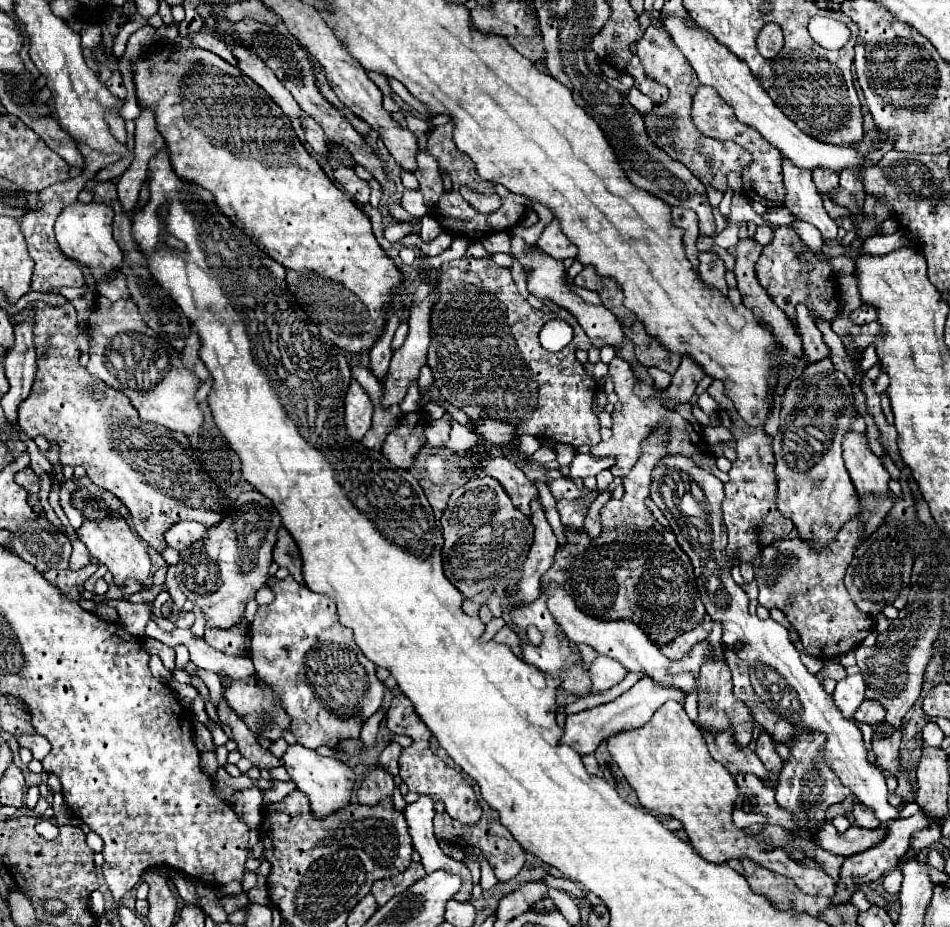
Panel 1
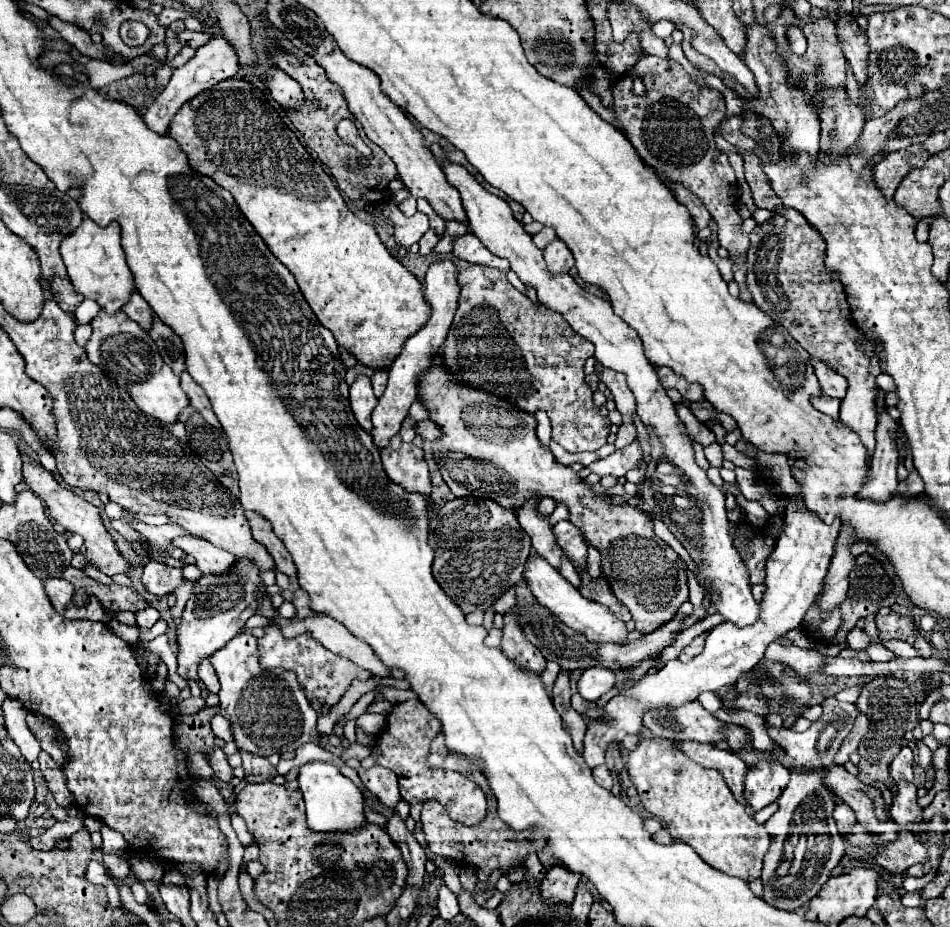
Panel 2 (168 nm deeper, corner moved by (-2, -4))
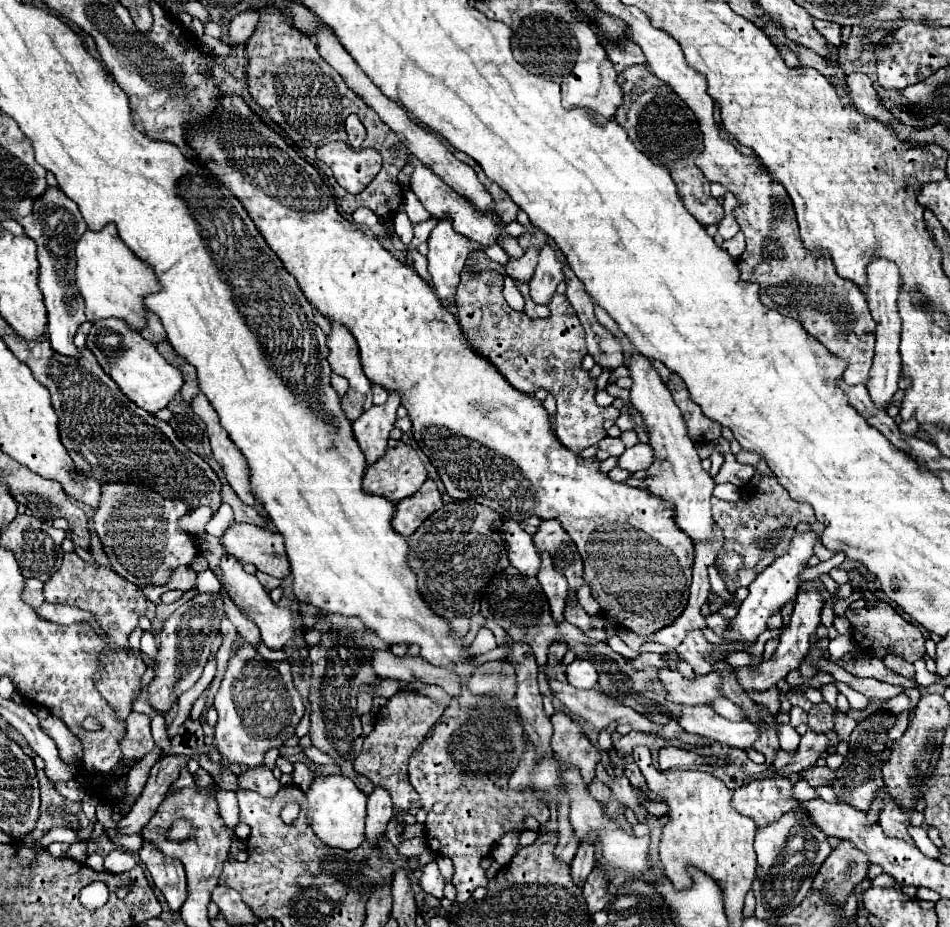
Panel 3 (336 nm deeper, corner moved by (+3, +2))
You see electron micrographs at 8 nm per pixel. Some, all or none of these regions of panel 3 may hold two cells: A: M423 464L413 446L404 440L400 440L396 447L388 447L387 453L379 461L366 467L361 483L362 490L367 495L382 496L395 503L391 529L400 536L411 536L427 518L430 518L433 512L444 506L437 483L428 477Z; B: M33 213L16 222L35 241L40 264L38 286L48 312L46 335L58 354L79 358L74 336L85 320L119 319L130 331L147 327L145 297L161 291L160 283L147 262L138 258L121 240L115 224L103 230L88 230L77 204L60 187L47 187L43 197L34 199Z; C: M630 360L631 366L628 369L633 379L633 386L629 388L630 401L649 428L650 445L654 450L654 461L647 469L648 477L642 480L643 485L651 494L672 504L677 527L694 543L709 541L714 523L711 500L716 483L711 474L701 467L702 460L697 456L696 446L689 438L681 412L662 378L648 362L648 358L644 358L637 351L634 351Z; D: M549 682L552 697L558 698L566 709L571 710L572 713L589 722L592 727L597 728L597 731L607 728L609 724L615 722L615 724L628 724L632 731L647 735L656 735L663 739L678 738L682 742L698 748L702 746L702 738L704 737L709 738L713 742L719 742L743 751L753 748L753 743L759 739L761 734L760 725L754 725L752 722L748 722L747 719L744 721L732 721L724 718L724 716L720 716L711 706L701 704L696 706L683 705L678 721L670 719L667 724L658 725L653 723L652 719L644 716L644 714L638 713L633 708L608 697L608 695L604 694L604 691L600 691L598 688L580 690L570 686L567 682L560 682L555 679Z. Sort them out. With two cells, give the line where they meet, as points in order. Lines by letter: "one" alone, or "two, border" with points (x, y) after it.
A: two, border (428, 477), (413, 493), (395, 503)
B: two, border (87, 230), (76, 241), (74, 248), (75, 284), (84, 303), (84, 314), (87, 319)
C: one
D: two, border (678, 721), (677, 723), (687, 732), (698, 734), (702, 737)

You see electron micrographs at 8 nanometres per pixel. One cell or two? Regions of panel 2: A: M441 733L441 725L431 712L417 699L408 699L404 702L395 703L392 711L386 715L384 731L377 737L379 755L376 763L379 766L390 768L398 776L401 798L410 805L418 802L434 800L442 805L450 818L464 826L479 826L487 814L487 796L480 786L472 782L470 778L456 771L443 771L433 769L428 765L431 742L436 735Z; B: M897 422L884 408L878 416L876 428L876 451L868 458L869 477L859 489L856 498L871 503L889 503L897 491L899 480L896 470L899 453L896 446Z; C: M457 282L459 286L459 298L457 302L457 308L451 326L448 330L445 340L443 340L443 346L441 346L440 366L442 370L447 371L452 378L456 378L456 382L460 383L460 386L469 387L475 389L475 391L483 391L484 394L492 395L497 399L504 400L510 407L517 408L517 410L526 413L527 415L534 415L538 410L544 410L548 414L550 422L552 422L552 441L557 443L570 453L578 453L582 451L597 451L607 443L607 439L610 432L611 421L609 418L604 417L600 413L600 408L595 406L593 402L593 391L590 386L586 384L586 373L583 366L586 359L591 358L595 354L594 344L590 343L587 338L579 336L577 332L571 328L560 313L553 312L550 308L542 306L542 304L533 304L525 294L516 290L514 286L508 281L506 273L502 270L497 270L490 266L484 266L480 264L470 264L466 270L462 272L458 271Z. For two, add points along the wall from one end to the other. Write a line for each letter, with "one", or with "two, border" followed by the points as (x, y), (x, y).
A: one
B: one
C: one

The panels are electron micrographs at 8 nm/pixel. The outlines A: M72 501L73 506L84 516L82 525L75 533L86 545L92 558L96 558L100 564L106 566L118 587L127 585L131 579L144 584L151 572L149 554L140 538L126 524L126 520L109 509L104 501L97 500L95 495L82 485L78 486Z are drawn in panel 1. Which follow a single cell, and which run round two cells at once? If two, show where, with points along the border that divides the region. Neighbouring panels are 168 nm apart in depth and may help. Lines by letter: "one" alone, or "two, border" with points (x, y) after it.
A: two, border (117, 515), (106, 515), (101, 519), (84, 519)

